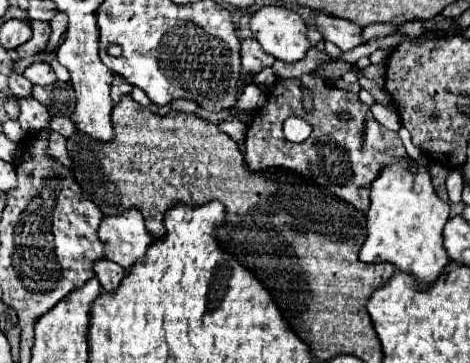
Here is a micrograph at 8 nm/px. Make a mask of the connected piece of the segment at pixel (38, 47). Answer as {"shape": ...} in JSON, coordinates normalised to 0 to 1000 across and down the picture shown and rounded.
{"shape":[[[94,61],[94,94],[81,102],[72,96],[60,118],[51,118],[47,129],[34,135],[34,146],[51,163],[51,157],[64,157],[64,152],[77,152],[77,146],[89,146],[98,140],[98,124],[102,124],[102,105],[106,102],[109,77],[102,61]]]}

